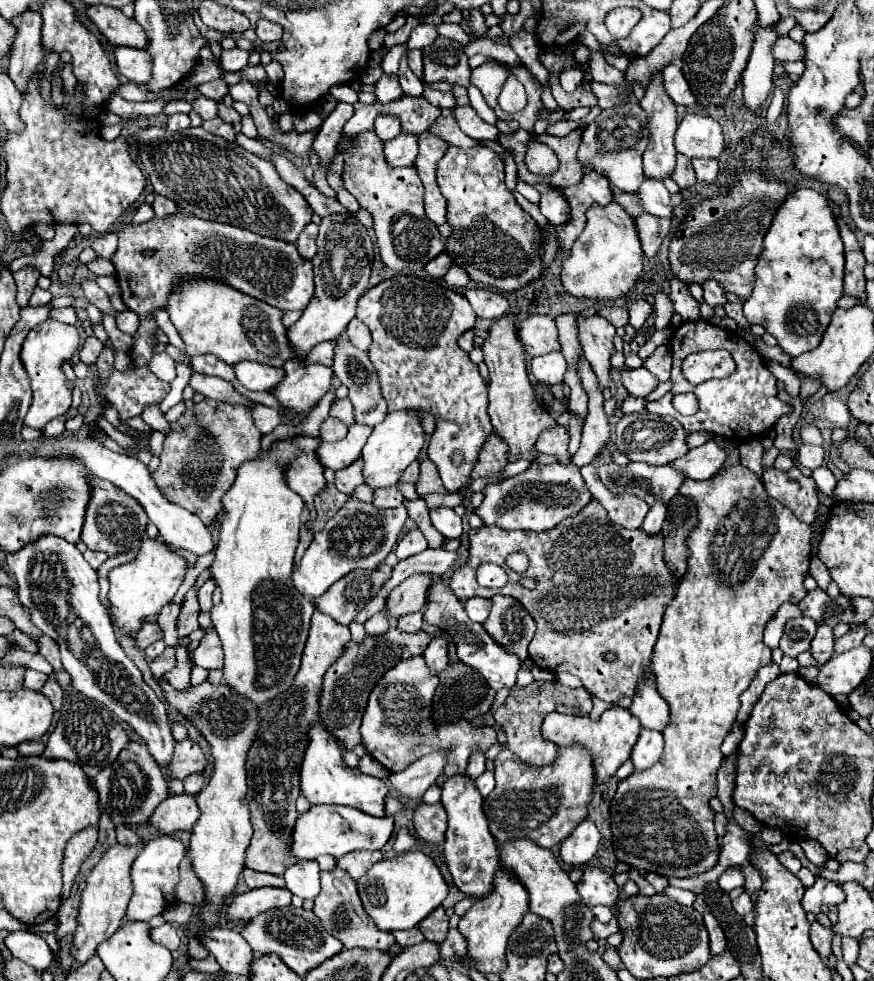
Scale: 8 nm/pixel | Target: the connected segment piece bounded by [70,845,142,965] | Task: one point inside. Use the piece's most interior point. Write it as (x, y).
(108, 889)

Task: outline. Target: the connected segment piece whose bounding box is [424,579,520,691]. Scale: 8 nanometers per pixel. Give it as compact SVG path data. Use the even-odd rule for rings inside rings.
M434 579L432 587L430 587L428 603L426 603L426 609L424 609L424 619L430 625L436 625L436 627L446 629L450 633L450 639L456 641L458 659L462 663L474 667L476 671L480 671L480 675L488 681L488 685L494 691L500 691L504 687L514 687L516 685L516 673L520 669L520 659L514 657L512 653L506 653L506 649L502 649L502 645L498 645L486 633L486 629L482 629L482 625L470 621L466 611L464 611L464 607L462 607L462 603L456 599L456 595L440 579Z

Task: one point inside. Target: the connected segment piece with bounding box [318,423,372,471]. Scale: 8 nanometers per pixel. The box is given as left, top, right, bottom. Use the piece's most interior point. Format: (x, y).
(337, 455)

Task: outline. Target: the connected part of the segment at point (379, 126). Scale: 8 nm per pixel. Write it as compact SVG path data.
M380 115L376 119L376 135L382 141L390 141L392 137L400 135L400 131L402 131L402 123L396 115Z

